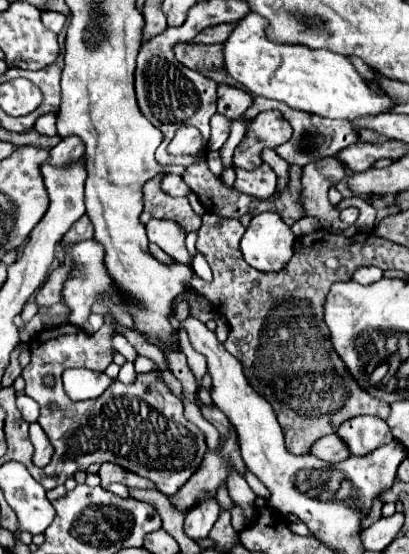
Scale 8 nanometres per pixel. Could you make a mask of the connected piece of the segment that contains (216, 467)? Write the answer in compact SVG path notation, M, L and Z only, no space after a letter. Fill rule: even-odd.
M230 427L226 443L220 443L220 451L206 453L200 469L192 475L192 479L188 479L188 483L184 483L184 487L170 497L172 507L178 509L180 513L188 513L202 499L214 497L218 487L226 483L230 471L236 471L240 475L246 473L246 465L240 457L240 447L234 427Z

